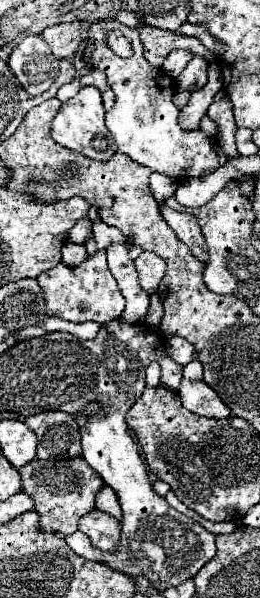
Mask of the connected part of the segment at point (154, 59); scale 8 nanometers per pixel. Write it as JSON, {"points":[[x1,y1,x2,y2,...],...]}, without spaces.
{"points":[[140,24,136,28,140,32,142,38,142,46,144,46,144,58,154,66,160,68,164,58,180,48,180,50,188,50,188,52,196,52,202,54,208,62,212,62,210,52,202,46,202,42,198,42,192,36,182,36,178,32,168,32,168,30,160,30,160,28,152,28,148,24]]}

